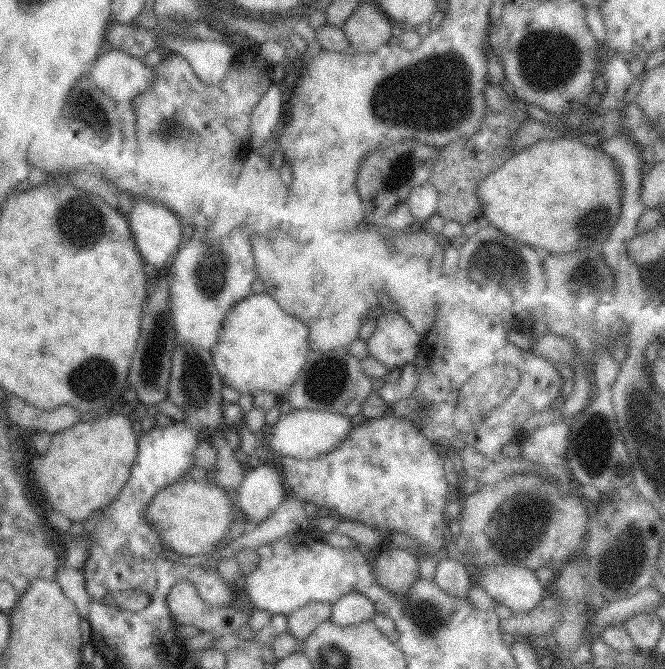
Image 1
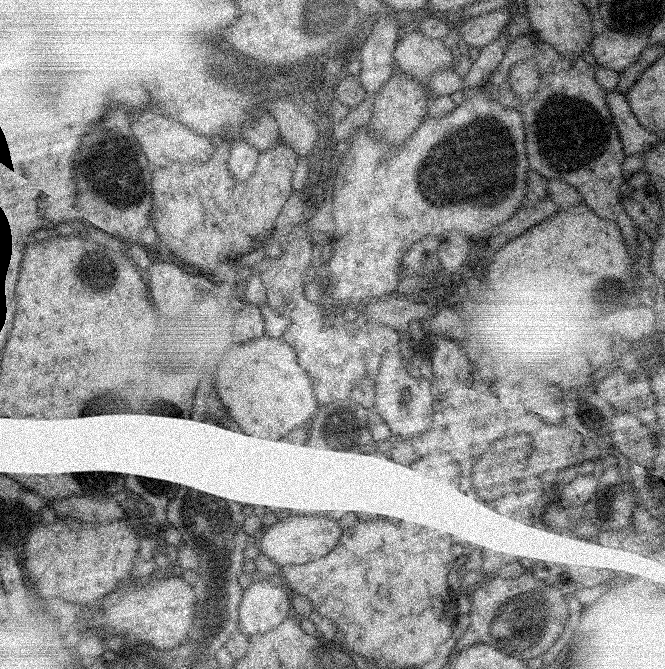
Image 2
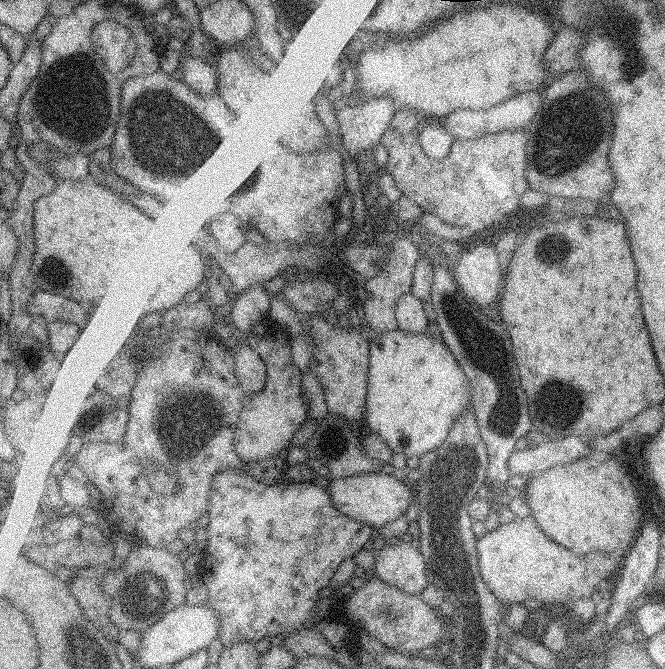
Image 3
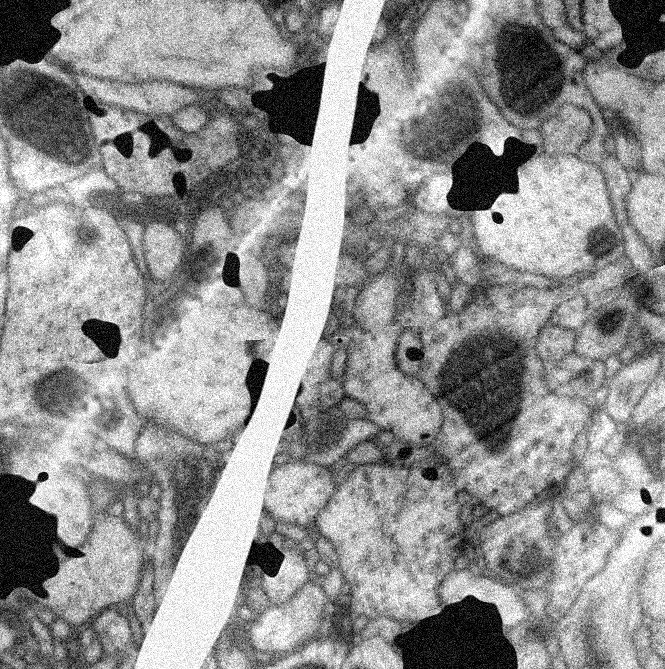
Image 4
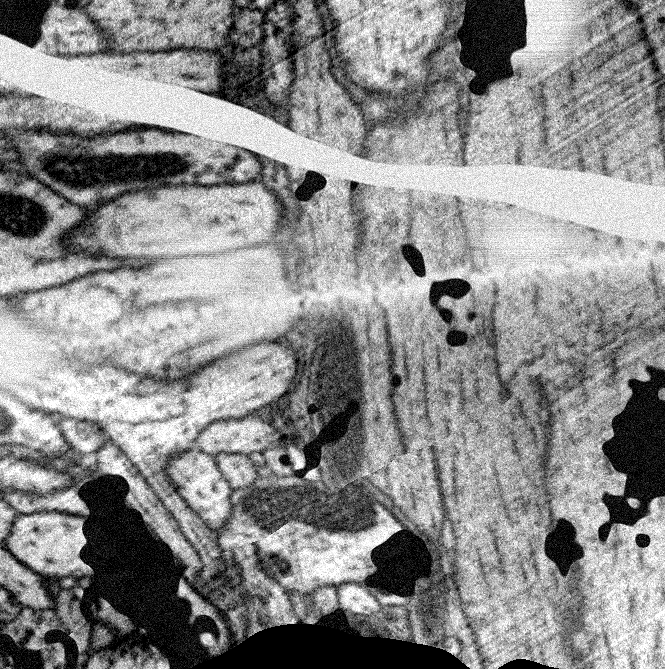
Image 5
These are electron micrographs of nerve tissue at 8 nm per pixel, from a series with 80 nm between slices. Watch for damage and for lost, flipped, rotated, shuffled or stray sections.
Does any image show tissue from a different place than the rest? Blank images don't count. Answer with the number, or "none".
5

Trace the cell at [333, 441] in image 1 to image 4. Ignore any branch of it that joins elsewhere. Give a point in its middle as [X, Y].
[292, 495]

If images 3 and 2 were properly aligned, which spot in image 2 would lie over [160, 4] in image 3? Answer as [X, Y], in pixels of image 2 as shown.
[477, 35]

